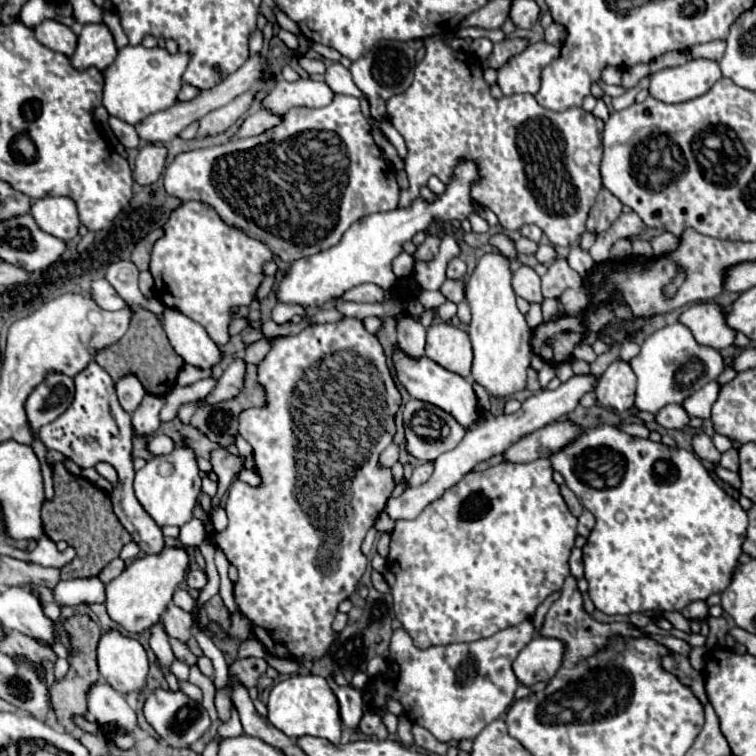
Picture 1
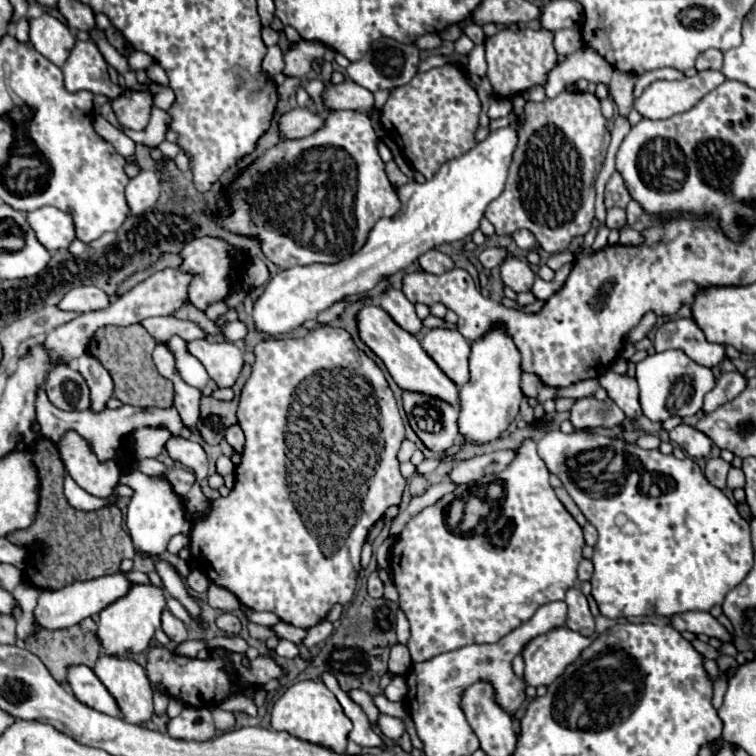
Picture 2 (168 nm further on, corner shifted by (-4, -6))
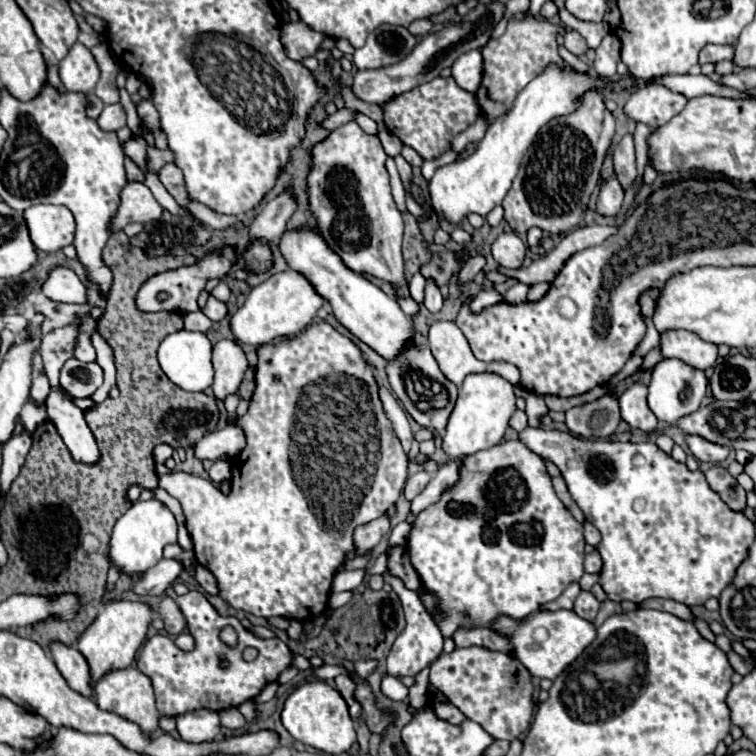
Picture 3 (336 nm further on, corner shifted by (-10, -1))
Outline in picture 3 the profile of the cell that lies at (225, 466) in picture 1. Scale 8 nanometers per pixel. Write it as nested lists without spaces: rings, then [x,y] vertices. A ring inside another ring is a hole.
[[[202,310],[186,312],[186,314],[182,314],[182,320],[184,320],[184,330],[196,330],[202,334],[206,334],[214,324]]]

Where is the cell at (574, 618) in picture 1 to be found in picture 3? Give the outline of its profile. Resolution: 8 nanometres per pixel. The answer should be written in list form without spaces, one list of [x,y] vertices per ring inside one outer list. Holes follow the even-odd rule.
[[[582,590],[582,592],[578,594],[576,602],[574,602],[574,612],[576,612],[580,618],[584,618],[584,620],[594,622],[596,614],[598,614],[598,606],[600,606],[600,602],[592,596],[592,592],[584,592],[584,590]]]

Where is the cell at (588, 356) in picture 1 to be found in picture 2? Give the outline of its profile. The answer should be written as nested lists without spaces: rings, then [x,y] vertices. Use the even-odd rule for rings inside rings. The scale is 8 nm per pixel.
[[[670,349],[652,353],[636,365],[636,381],[640,387],[640,405],[650,421],[666,421],[668,417],[692,417],[702,409],[704,395],[714,387],[716,379],[708,367],[696,365],[682,351]]]

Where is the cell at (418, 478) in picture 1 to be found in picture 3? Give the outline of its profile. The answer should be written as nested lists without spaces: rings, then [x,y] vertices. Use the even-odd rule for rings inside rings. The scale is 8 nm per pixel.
[[[416,472],[416,474],[412,474],[408,480],[406,480],[406,486],[404,486],[404,496],[408,498],[408,500],[414,500],[424,488],[426,488],[426,484],[430,482],[430,474],[428,472]]]

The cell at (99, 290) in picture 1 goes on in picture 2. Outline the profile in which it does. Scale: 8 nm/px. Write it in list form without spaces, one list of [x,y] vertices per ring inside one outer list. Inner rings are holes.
[[[76,287],[60,299],[58,309],[62,311],[76,311],[76,313],[86,313],[86,311],[98,311],[106,309],[110,305],[108,295],[100,291],[98,287]]]

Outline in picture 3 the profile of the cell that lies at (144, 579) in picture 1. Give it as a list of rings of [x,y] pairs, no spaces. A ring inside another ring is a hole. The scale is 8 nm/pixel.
[[[118,600],[118,602],[110,602],[102,608],[102,612],[96,616],[96,620],[88,626],[88,630],[76,642],[76,648],[88,660],[94,684],[106,672],[118,670],[118,668],[128,668],[134,662],[138,648],[146,640],[146,632],[148,632],[150,624],[152,624],[152,606],[150,604]]]

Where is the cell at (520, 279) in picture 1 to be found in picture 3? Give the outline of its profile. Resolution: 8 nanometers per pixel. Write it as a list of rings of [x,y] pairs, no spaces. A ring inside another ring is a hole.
[[[504,232],[492,244],[494,260],[510,270],[518,270],[526,258],[526,244],[514,232]]]

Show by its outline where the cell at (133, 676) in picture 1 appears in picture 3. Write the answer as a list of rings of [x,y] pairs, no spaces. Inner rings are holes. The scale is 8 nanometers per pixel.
[[[128,666],[122,670],[112,670],[108,672],[102,680],[98,680],[96,688],[94,688],[94,702],[108,712],[114,712],[118,716],[124,716],[130,722],[136,722],[138,726],[142,726],[142,730],[146,730],[146,734],[154,732],[158,728],[158,718],[160,712],[154,704],[154,688],[152,682],[146,674],[142,674],[136,666]]]

